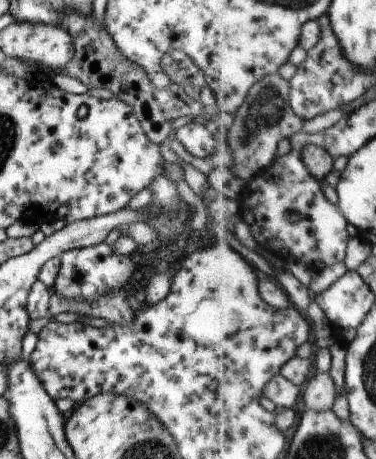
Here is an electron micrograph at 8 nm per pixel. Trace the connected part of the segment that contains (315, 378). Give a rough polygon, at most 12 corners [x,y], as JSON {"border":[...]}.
{"border":[[314,373],[304,389],[308,410],[334,410],[337,386]]}

